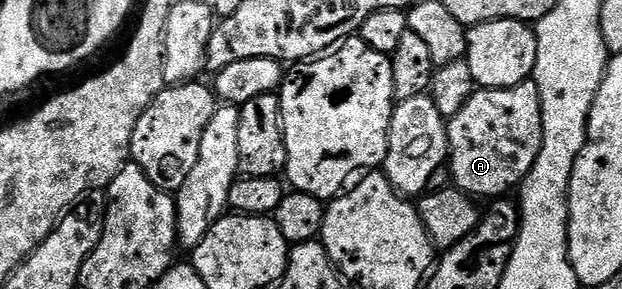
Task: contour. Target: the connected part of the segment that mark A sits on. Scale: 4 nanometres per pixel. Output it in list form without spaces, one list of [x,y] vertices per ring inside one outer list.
[[[529,79],[509,89],[481,89],[447,122],[448,159],[450,181],[455,188],[467,193],[473,199],[488,197],[500,199],[523,185],[524,176],[534,167],[538,151],[542,151],[542,99],[538,95],[536,82]]]

